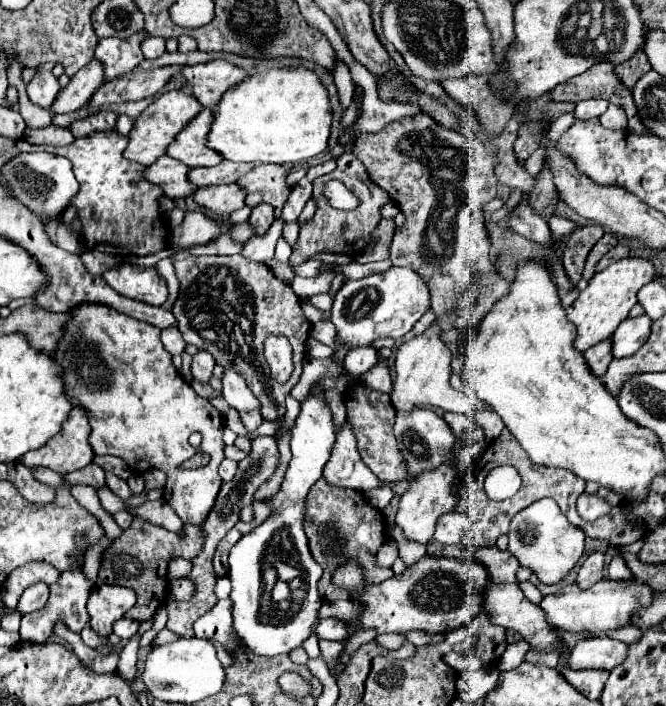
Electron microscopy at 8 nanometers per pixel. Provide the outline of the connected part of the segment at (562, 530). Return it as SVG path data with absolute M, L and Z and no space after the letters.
M539 499L537 503L519 511L511 521L509 553L519 561L521 567L533 571L539 577L539 581L545 585L553 585L565 579L565 575L581 559L584 545L583 531L573 527L551 499Z

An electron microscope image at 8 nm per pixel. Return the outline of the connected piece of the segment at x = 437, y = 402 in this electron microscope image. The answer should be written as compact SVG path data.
M449 315L437 319L423 335L417 335L415 339L399 347L395 355L395 381L391 391L391 403L397 411L411 411L417 407L437 407L443 411L455 411L465 415L471 411L471 401L461 391L455 391L449 385L451 353L447 345L439 339L441 329L453 329Z

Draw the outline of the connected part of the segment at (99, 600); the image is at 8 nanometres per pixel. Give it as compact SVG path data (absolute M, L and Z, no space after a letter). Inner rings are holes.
M105 583L97 585L87 601L91 629L99 637L107 639L113 633L113 623L119 621L125 615L125 611L129 611L135 605L135 599L137 595L133 589Z

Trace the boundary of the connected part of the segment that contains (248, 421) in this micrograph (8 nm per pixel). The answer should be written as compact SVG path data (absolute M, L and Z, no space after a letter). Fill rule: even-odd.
M247 411L247 413L239 413L239 417L241 417L241 421L243 421L243 425L245 425L245 429L249 429L249 431L255 431L261 423L263 423L263 419L261 419L261 413L259 411Z

